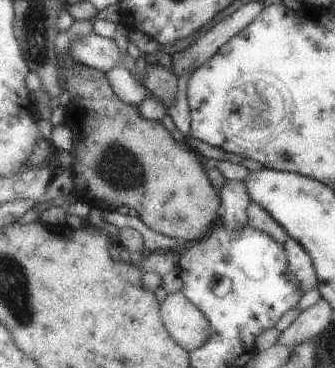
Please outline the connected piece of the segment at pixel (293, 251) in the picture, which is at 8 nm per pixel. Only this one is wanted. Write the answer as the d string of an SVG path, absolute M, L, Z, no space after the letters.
M289 237L284 244L289 272L296 277L303 292L317 287L316 272L306 250Z

